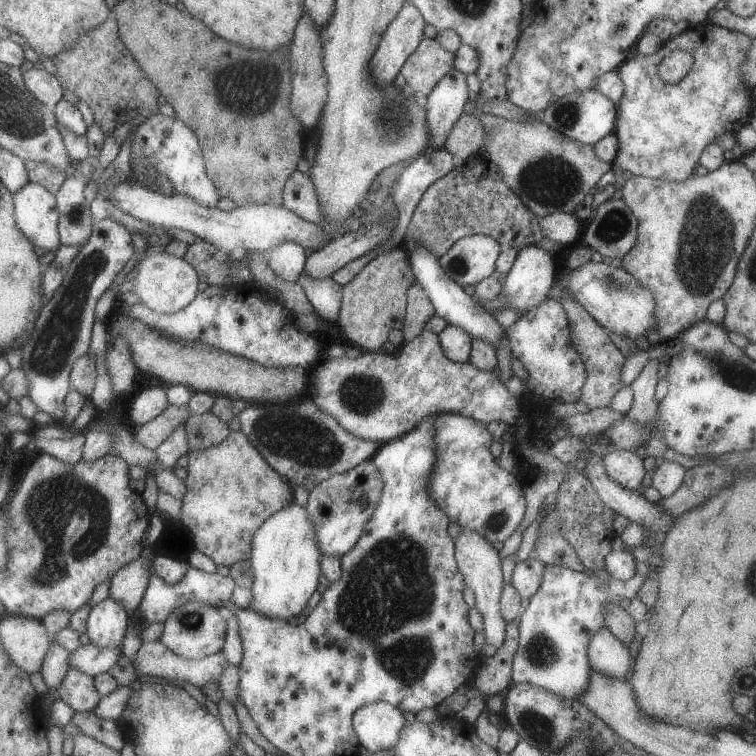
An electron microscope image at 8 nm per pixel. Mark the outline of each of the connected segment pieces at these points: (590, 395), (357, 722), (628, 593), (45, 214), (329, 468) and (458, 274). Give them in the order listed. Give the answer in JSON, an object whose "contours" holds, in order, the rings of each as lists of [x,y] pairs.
{"contours":[[[[555,285],[553,295],[557,301],[561,302],[561,306],[565,310],[569,323],[569,342],[573,345],[575,352],[579,354],[586,370],[586,379],[581,386],[581,402],[586,404],[589,409],[608,407],[613,395],[623,386],[619,376],[621,376],[621,368],[623,368],[625,358],[609,340],[606,330],[567,294],[567,290],[559,291]]],[[[386,702],[360,706],[352,714],[355,736],[360,746],[370,753],[393,748],[403,724],[402,712]]],[[[545,565],[537,592],[528,598],[527,607],[518,616],[518,647],[513,654],[510,674],[512,684],[529,683],[533,686],[540,686],[549,694],[557,694],[559,698],[578,701],[581,694],[585,694],[585,688],[589,686],[589,670],[591,668],[587,656],[587,646],[589,646],[589,638],[593,638],[591,634],[595,634],[597,630],[605,627],[605,608],[609,604],[618,605],[625,598],[627,600],[633,598],[637,594],[637,588],[643,584],[643,580],[643,576],[635,573],[625,581],[615,578],[603,581],[595,574],[586,575],[584,572],[573,571],[568,567]]],[[[25,182],[12,194],[14,218],[21,234],[39,250],[53,252],[59,245],[58,208],[54,195],[43,186]]],[[[308,395],[279,403],[250,404],[237,415],[239,430],[279,476],[290,486],[303,486],[307,493],[332,474],[348,471],[360,462],[371,460],[382,445],[361,440],[345,432],[333,416],[319,410]]],[[[469,235],[454,242],[438,261],[449,280],[462,287],[471,286],[491,275],[500,249],[490,236]]]]}

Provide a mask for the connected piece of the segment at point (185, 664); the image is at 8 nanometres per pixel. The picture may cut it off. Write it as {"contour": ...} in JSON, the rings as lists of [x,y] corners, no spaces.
{"contour":[[[157,638],[142,642],[136,651],[134,661],[131,660],[131,664],[137,676],[144,674],[145,676],[163,678],[169,682],[185,682],[199,689],[214,680],[217,682],[219,678],[221,678],[223,670],[225,670],[225,667],[228,665],[222,651],[216,652],[211,656],[206,656],[201,660],[187,660],[186,658],[179,658],[179,656],[171,654]]]}

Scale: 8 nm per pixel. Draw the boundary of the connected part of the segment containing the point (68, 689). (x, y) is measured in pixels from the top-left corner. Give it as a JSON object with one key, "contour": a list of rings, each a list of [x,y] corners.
{"contour":[[[77,668],[67,670],[65,678],[57,687],[56,692],[74,712],[93,710],[100,698],[100,694],[95,690],[93,678],[81,674]]]}

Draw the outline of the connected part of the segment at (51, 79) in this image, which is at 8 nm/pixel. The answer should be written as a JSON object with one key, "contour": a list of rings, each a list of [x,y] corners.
{"contour":[[[43,68],[29,69],[22,73],[23,84],[27,90],[46,107],[53,110],[61,99],[62,88],[55,75],[47,73]]]}

